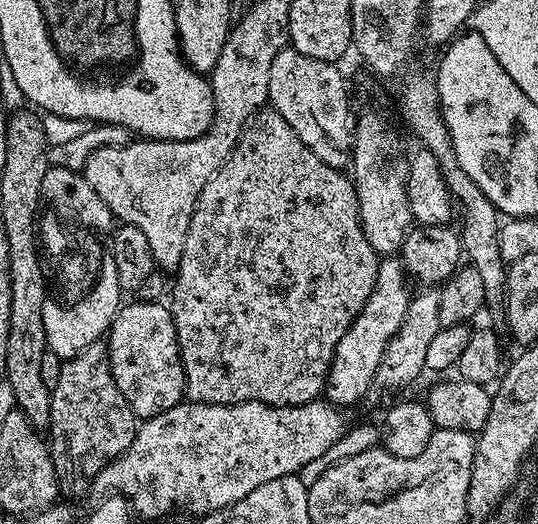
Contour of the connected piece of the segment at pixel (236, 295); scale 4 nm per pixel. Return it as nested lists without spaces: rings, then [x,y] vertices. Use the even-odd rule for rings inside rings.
[[[270,108],[260,110],[244,128],[225,164],[209,179],[205,188],[201,188],[201,196],[193,208],[193,220],[189,220],[189,232],[185,232],[185,252],[181,252],[181,264],[174,275],[175,287],[169,290],[169,309],[177,328],[179,355],[187,381],[186,397],[192,402],[208,402],[218,406],[232,406],[238,402],[300,406],[316,401],[324,393],[327,374],[331,371],[331,361],[341,336],[345,336],[361,308],[365,308],[365,300],[369,300],[373,292],[380,261],[380,255],[375,253],[369,240],[365,240],[365,232],[361,228],[354,181],[343,170],[333,168],[325,164],[325,160],[313,156],[313,152],[301,144],[301,136],[289,128],[285,116]]]

